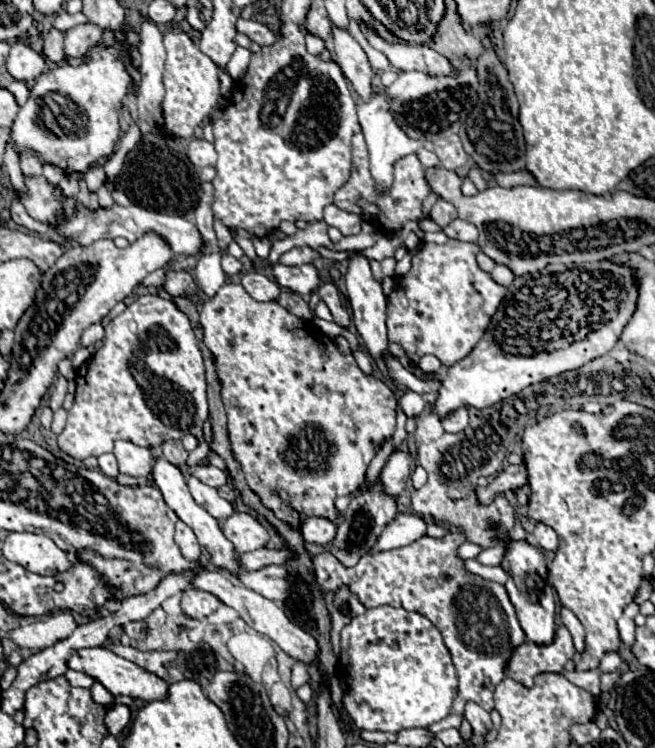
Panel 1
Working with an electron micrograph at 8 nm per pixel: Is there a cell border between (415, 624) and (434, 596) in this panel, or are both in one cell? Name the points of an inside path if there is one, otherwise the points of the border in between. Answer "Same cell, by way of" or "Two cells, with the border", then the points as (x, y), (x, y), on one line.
Two cells, with the border (368, 609), (389, 605), (395, 608), (403, 607), (405, 610), (422, 614), (441, 632), (453, 664)

